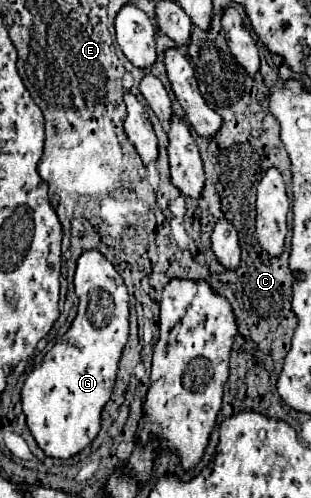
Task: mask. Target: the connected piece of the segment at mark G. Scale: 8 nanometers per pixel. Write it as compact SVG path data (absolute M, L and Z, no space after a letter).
M85 251L79 257L77 271L75 271L75 293L79 297L79 311L75 321L71 323L63 339L55 343L51 351L47 351L43 363L29 373L21 389L23 413L27 417L27 427L31 435L35 437L37 445L43 449L47 457L57 457L57 459L69 459L77 455L79 451L89 447L97 437L101 429L101 411L111 399L111 391L117 375L117 363L129 337L127 287L121 275L117 273L117 269L99 251Z

